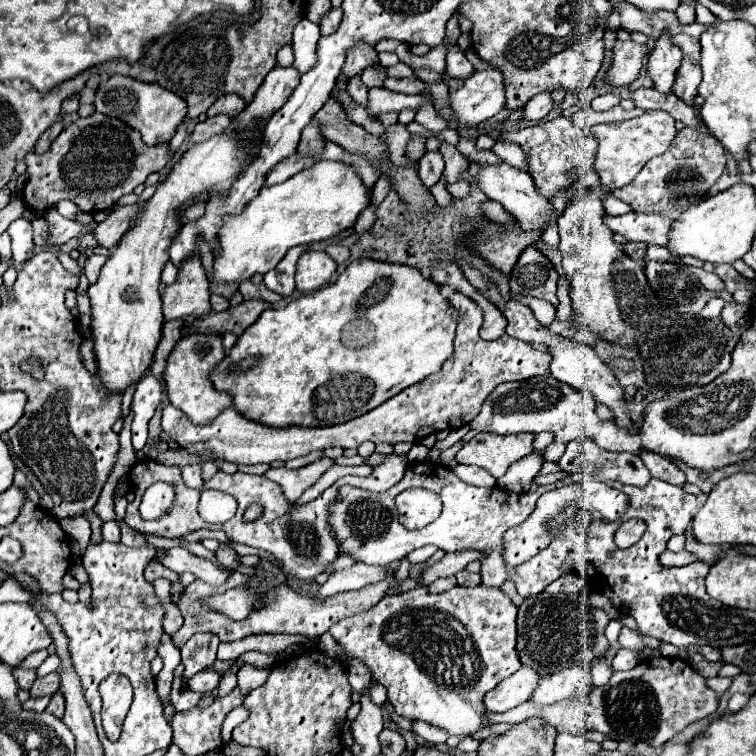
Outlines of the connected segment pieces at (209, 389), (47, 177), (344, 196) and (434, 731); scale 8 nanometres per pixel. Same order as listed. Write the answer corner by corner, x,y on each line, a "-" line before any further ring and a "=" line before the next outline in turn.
189,334
183,340
179,340
173,348
173,352
167,358
165,366
165,384
169,402
183,410
187,418
193,424
211,424
219,412
233,406
233,398
227,392
215,390
211,382
211,370
225,358
221,336
207,336
207,334
=
93,112
69,124
53,140
49,154
37,156
31,152
25,158
29,180
23,186
23,202
33,212
45,212
59,200
71,200
83,212
109,210
121,196
143,184
151,172
163,172
169,160
167,144
145,146
141,136
121,120
=
319,160
313,168
305,168
291,176
289,180
273,186
263,186
259,196
249,202
249,206
239,216
227,216
225,224
221,228
221,246
219,246
219,258
213,262
215,268
215,282
243,282
251,274
265,274
273,270
289,248
301,246
301,244
313,244
323,242
333,236
337,236
343,230
349,230
355,226
359,214
369,206
369,188
363,180
359,180
355,168
341,160
=
413,722
413,732
419,734
429,744
443,744
449,738
447,730
441,730
441,728
437,728
433,724
425,724
425,722

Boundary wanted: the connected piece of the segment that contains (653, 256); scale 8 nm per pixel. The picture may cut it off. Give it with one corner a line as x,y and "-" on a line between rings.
648,245
647,253
645,256
645,260
667,260
671,259
671,252
663,246
659,245

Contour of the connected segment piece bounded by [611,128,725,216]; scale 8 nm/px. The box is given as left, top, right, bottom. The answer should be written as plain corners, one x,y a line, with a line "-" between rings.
683,128
679,130
677,138
665,152
665,156
649,160
631,184
617,188
611,194
627,202
633,208
633,212
671,216
709,198
709,188
723,174
723,170
725,154
719,140
715,140
715,136
707,132
691,132
689,128

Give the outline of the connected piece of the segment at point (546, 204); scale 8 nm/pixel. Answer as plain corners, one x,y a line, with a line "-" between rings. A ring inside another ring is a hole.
505,162
499,164
499,166
481,166
477,186
479,186
491,200
501,202
503,208
505,208
507,212
511,212
511,214
521,222
523,232
539,232
539,234
543,234
543,232
549,228
549,224
553,222
553,214
557,216
557,210
553,208
551,200
537,192
531,174
521,172
521,170
517,170
517,168
513,168
513,166
505,164

